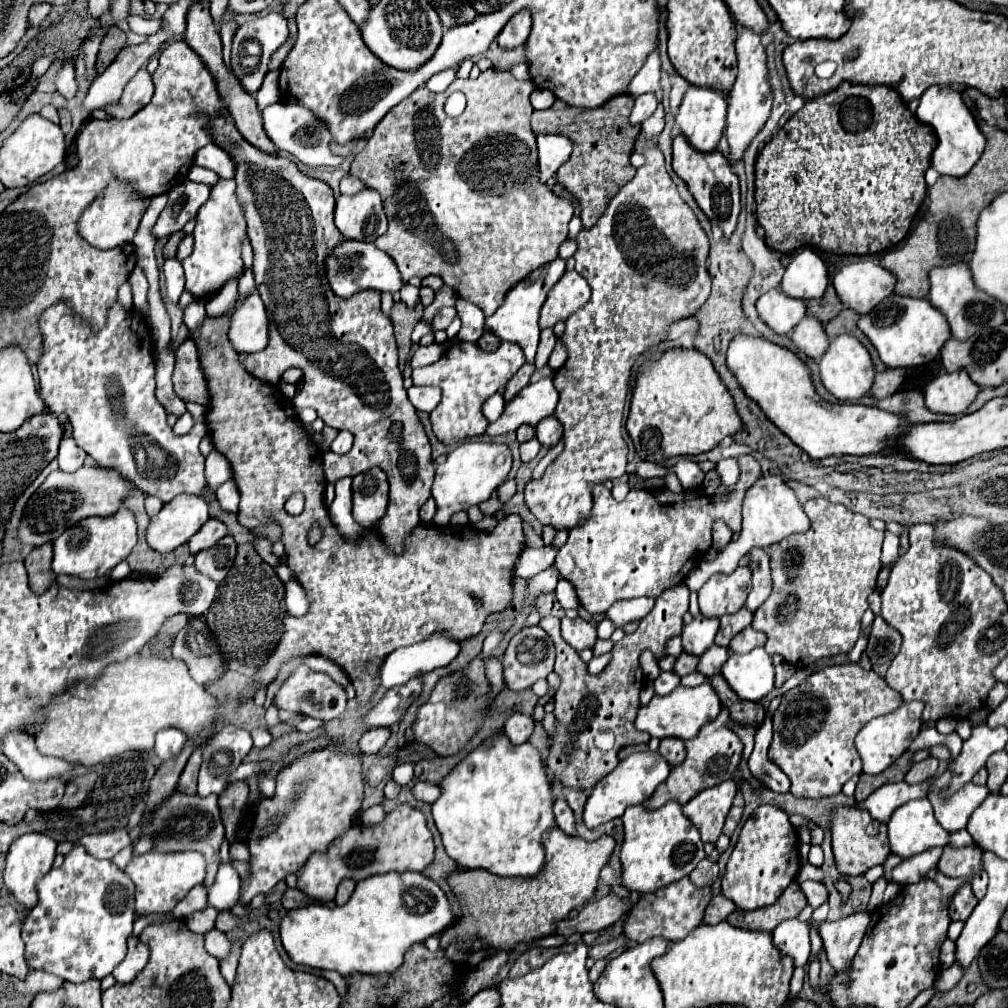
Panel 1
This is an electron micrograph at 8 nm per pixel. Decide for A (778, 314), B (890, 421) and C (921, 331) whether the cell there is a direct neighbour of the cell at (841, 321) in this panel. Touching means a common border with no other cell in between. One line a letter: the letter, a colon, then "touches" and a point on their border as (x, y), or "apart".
A: apart
B: apart
C: touches (862, 331)

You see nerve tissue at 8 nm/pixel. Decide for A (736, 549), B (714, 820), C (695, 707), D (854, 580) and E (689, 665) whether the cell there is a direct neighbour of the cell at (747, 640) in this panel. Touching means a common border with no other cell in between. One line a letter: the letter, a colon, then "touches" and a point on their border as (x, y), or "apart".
A: apart
B: apart
C: apart
D: touches (762, 632)
E: apart

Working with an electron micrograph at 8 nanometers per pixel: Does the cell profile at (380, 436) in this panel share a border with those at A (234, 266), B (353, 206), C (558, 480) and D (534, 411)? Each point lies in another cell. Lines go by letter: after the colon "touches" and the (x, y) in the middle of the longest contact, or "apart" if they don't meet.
A: touches (242, 208)
B: touches (334, 221)
C: apart
D: apart

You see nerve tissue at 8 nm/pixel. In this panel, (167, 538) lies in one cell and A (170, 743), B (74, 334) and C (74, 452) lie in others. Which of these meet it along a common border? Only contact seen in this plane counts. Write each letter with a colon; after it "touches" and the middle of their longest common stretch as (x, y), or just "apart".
A: apart
B: touches (180, 493)
C: apart

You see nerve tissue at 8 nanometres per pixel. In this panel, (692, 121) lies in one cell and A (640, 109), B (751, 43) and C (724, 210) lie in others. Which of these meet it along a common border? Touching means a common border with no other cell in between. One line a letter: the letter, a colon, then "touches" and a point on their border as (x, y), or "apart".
A: apart
B: touches (725, 114)
C: touches (693, 146)

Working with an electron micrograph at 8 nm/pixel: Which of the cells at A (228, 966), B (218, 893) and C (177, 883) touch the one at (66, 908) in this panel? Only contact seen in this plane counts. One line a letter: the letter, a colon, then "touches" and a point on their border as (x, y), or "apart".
A: apart
B: apart
C: touches (134, 891)

